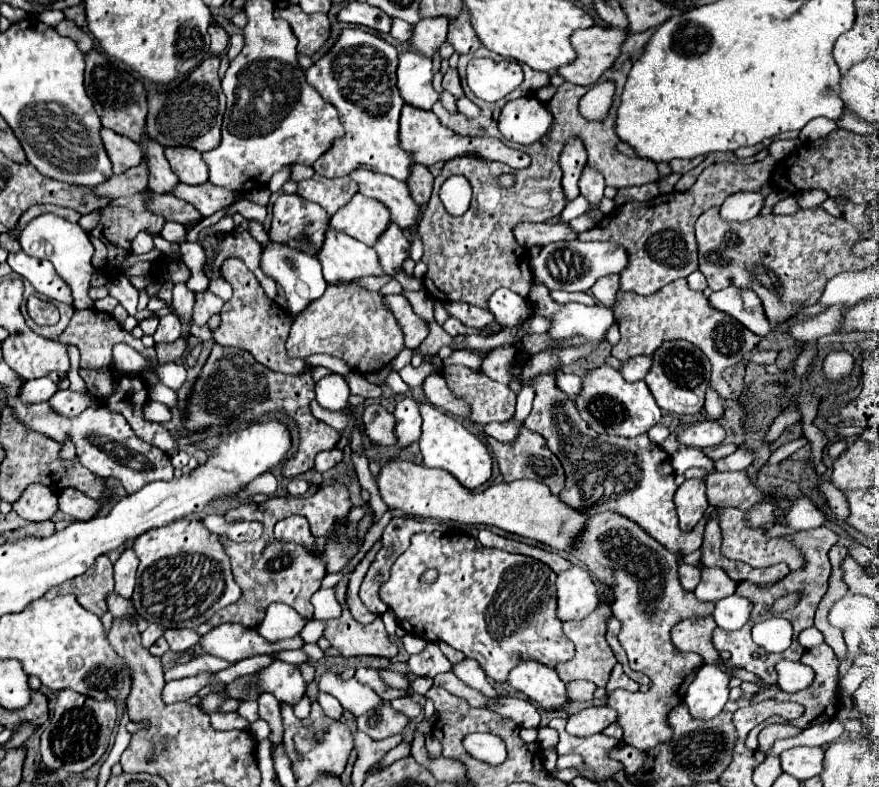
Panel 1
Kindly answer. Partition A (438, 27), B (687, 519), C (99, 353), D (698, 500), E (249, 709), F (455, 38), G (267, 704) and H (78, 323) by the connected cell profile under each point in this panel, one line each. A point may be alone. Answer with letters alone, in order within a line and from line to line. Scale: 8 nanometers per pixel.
A
B D
C H
E
F
G

